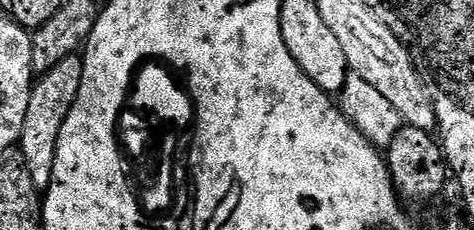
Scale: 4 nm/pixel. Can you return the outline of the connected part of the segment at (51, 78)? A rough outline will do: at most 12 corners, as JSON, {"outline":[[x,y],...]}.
{"outline":[[82,58],[55,63],[30,87],[20,149],[39,188],[78,94]]}

